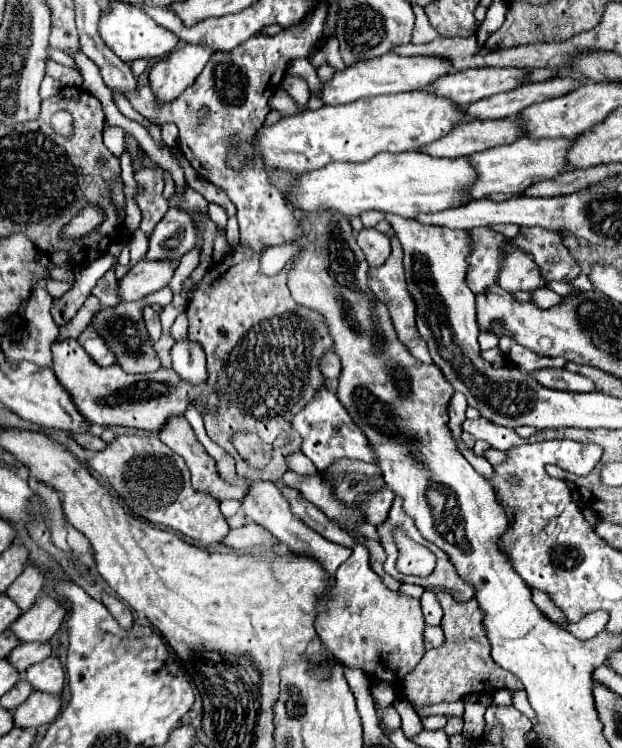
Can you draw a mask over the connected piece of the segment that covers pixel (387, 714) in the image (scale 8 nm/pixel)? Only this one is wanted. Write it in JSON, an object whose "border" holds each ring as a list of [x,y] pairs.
{"border":[[[390,704],[383,712],[383,723],[389,730],[396,730],[401,725],[401,719],[393,704]]]}

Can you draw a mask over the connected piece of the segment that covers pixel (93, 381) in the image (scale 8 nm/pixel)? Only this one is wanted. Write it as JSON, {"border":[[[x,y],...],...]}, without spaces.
{"border":[[[61,340],[51,346],[53,352],[53,372],[67,388],[75,400],[75,406],[91,424],[105,426],[127,426],[147,432],[159,432],[169,418],[183,418],[187,406],[195,406],[201,416],[215,412],[219,408],[219,394],[207,384],[201,382],[193,386],[183,380],[173,368],[159,368],[149,374],[127,374],[119,364],[99,368],[87,352],[77,344],[77,340]]]}

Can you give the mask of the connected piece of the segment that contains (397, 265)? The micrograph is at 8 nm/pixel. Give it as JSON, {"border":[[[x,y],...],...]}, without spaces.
{"border":[[[391,238],[391,254],[389,254],[389,258],[385,260],[385,264],[381,264],[381,266],[377,266],[377,268],[369,268],[369,288],[371,288],[373,294],[389,308],[389,314],[391,314],[391,320],[393,320],[397,338],[409,348],[409,352],[413,354],[413,358],[421,360],[423,364],[431,364],[431,356],[429,356],[427,344],[425,344],[425,340],[419,336],[417,326],[415,326],[417,304],[415,304],[415,298],[413,298],[413,294],[409,292],[407,282],[405,282],[405,274],[403,274],[403,250],[401,250],[401,244],[399,244],[397,238]]]}

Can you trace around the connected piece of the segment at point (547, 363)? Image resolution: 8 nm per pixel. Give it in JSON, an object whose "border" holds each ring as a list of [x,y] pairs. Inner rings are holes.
{"border":[[[509,336],[501,338],[499,348],[503,350],[505,356],[509,356],[511,362],[515,362],[519,368],[525,368],[527,372],[533,372],[539,368],[561,368],[561,366],[565,366],[565,360],[561,360],[561,358],[539,358],[539,354],[531,352],[529,348],[515,344],[515,340],[511,340]]]}

